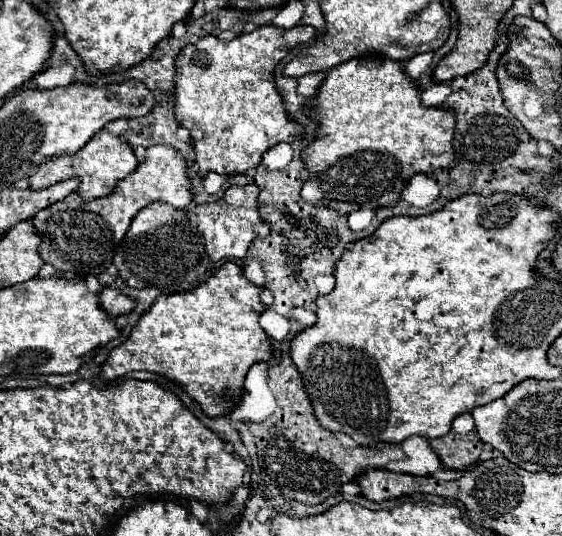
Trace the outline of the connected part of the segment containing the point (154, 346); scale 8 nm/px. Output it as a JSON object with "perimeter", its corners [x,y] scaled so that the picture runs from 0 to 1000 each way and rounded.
{"perimeter":[[[404,487],[379,517],[372,517],[343,543],[283,550],[269,576],[247,591],[230,629],[190,662],[187,677],[180,681],[176,707],[205,711],[244,688],[286,696],[304,711],[319,715],[333,729],[333,737],[358,756],[368,778],[404,778],[429,748],[432,707],[443,685],[461,674],[479,674],[486,659],[475,621],[457,603],[461,588],[472,580],[472,569],[464,565],[461,550],[464,535],[440,524],[432,502],[415,487]]]}

